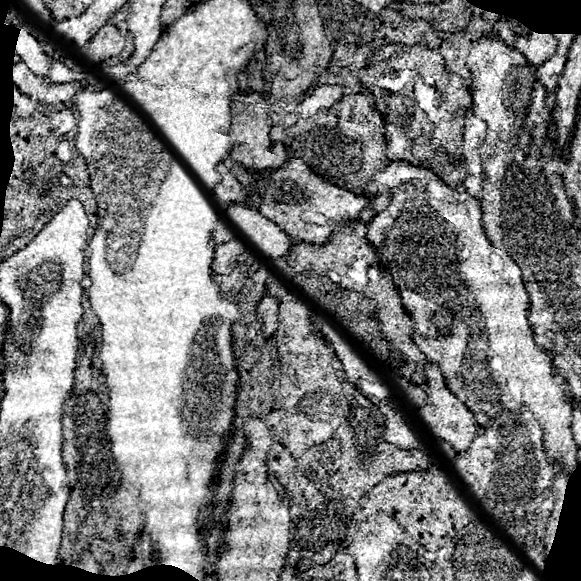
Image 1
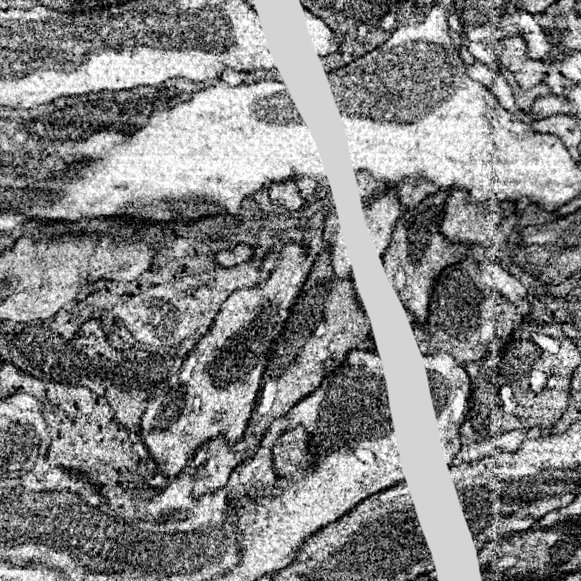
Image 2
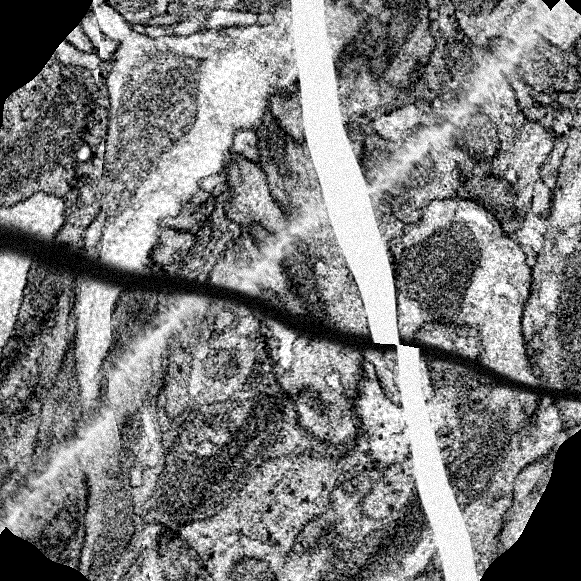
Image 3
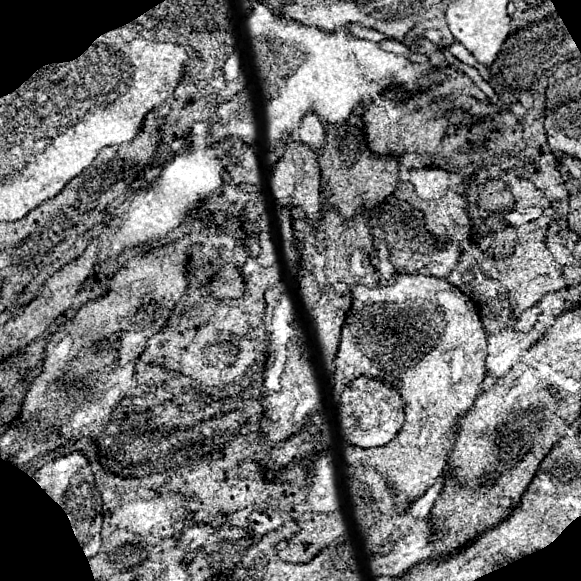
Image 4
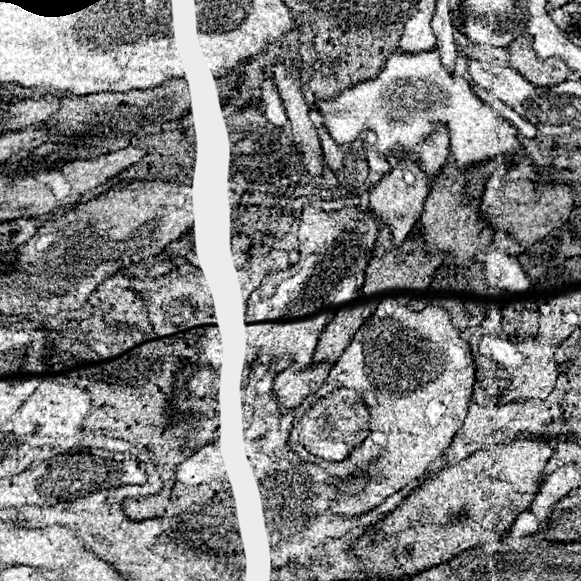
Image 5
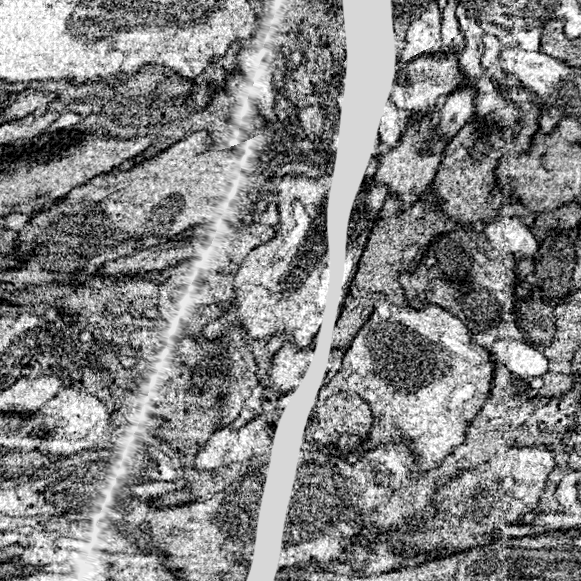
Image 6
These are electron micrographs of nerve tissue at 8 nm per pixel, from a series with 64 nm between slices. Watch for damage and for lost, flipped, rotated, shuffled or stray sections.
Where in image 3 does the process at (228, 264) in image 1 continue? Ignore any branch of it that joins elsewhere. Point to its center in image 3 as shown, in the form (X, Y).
(169, 247)

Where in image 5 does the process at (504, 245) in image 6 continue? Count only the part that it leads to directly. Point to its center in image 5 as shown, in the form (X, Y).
(501, 269)

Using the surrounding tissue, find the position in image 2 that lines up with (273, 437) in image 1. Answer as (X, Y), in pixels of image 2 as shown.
(122, 287)

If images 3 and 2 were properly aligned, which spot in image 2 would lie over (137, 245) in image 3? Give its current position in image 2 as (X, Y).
(267, 153)

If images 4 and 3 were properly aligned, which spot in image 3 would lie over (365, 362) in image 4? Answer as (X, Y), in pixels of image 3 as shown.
(420, 304)

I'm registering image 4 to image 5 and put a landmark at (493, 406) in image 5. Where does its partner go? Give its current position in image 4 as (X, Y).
(509, 317)

